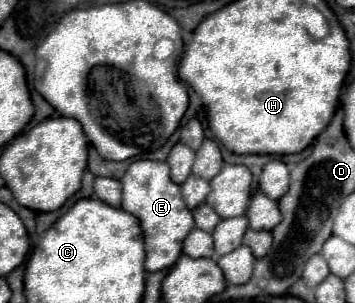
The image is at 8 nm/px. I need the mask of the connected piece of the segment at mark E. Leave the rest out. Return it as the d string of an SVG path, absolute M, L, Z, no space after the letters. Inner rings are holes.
M139 159L129 165L123 179L123 209L135 215L141 221L143 237L145 237L145 269L147 271L161 271L171 267L183 249L183 239L193 229L193 213L187 209L179 185L171 181L169 167L165 161L149 161Z

